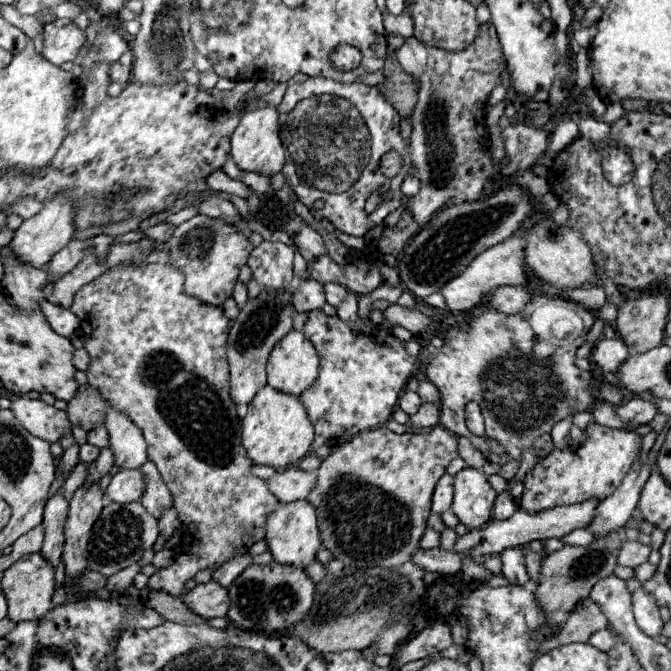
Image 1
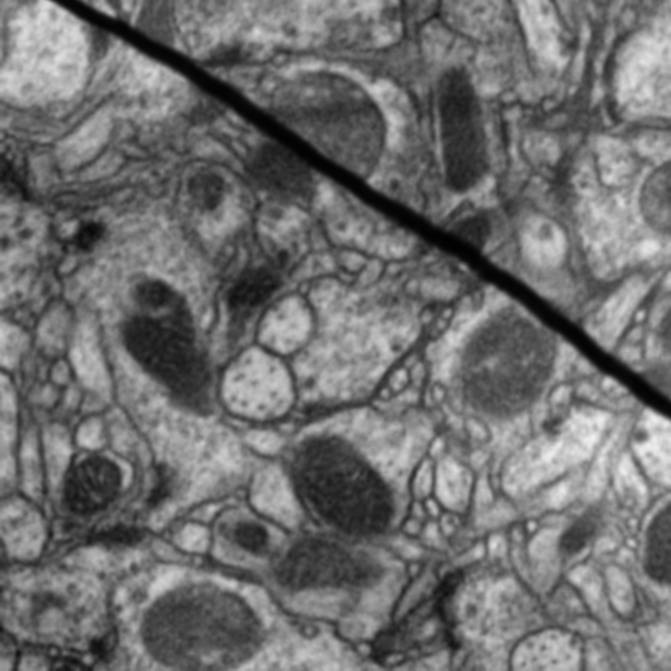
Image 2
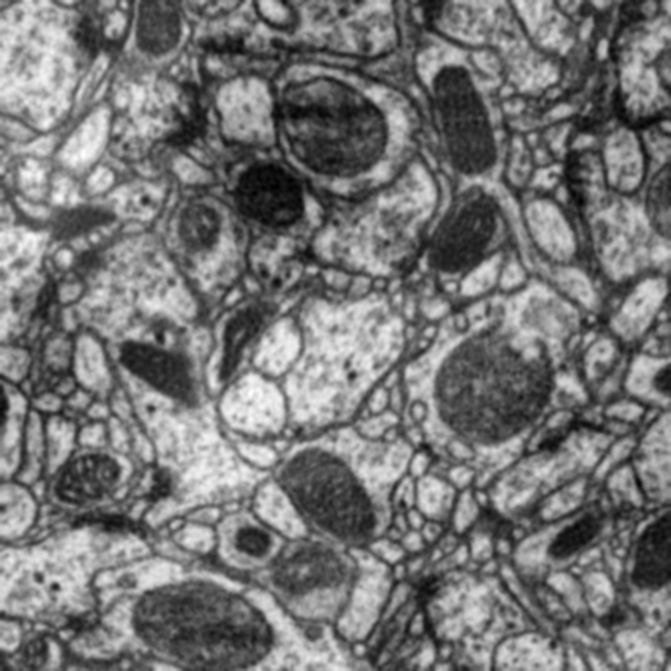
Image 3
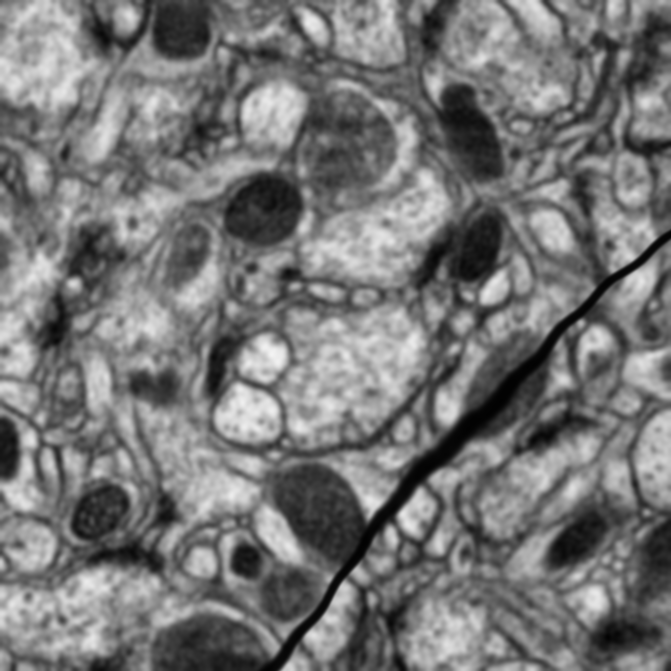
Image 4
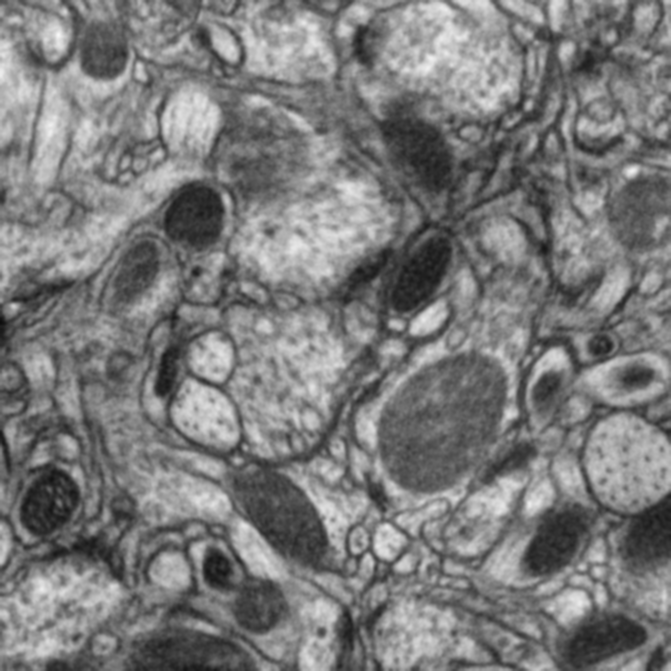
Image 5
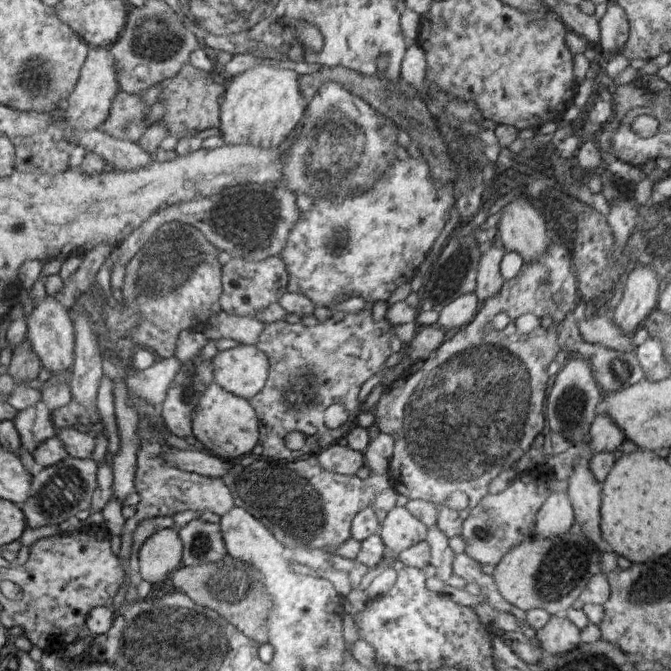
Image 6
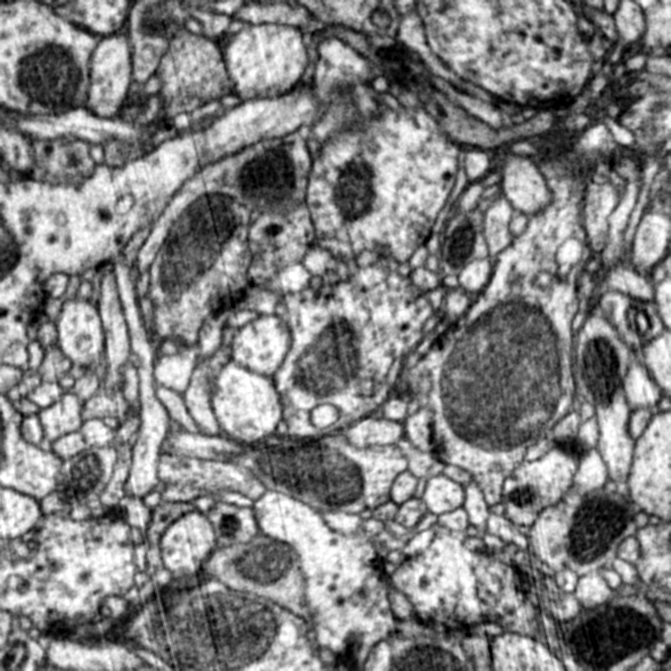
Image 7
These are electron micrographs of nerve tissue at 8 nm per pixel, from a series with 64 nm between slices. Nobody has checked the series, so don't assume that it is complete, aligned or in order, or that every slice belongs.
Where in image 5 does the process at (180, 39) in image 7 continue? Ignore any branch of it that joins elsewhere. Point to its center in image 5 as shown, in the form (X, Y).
(146, 121)

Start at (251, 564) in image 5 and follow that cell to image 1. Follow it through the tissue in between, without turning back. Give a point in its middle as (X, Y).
(294, 533)

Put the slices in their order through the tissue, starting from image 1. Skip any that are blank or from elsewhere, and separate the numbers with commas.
1, 2, 3, 4, 5, 6, 7

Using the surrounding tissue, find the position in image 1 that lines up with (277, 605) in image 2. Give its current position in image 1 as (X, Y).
(306, 653)

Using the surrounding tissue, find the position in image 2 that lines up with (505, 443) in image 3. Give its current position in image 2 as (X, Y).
(514, 425)

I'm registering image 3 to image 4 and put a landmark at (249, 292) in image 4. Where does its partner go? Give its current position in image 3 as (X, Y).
(272, 275)

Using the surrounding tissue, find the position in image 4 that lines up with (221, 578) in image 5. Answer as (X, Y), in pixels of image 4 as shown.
(246, 566)

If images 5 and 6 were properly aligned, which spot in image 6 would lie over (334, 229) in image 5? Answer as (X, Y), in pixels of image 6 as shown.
(389, 238)

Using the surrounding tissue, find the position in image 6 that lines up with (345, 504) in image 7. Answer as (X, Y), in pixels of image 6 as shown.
(306, 534)

